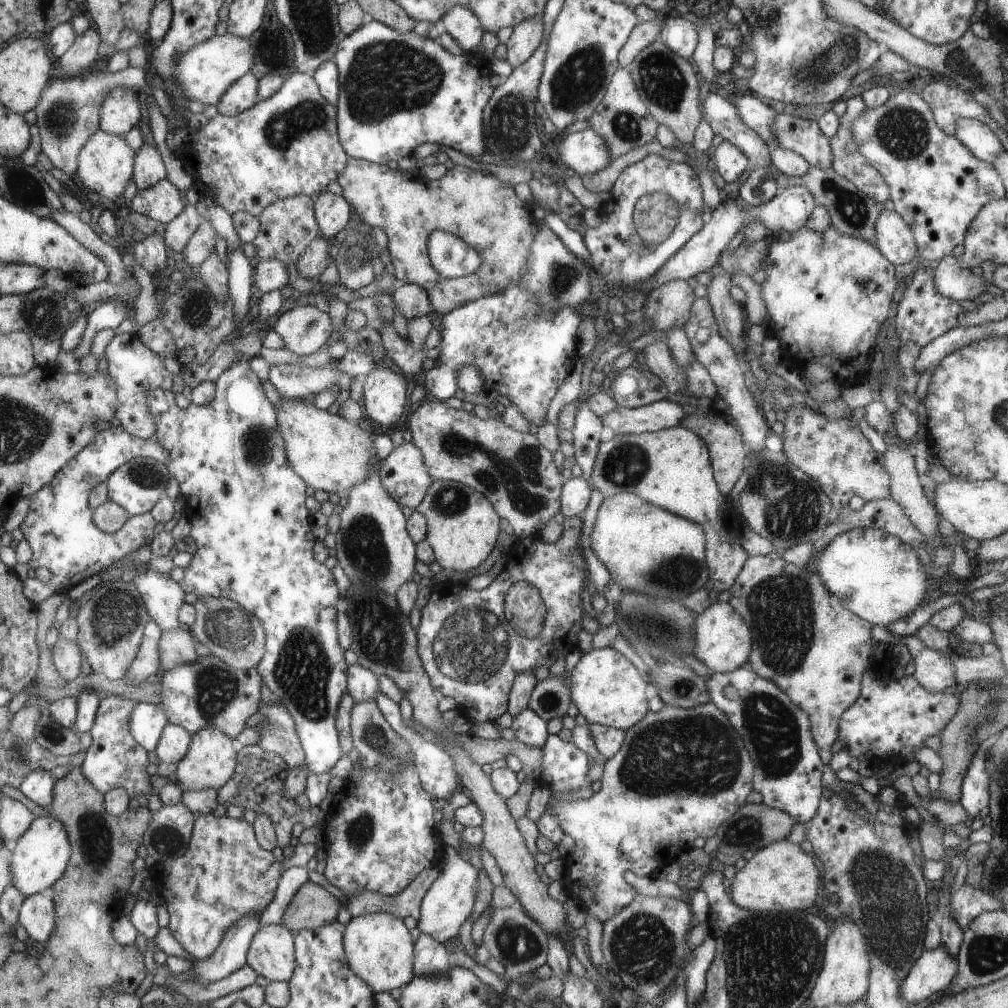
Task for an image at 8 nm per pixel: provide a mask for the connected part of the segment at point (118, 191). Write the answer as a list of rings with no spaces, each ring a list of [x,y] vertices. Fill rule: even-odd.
[[[101,130],[82,148],[81,168],[75,178],[88,190],[99,193],[101,198],[114,202],[116,198],[123,196],[126,186],[133,178],[136,157],[137,153],[126,144],[125,137]]]

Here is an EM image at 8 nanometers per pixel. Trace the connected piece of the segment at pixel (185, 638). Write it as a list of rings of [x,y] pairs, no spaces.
[[[187,628],[164,630],[161,637],[161,660],[163,671],[172,670],[180,664],[191,664],[198,658],[197,641]]]

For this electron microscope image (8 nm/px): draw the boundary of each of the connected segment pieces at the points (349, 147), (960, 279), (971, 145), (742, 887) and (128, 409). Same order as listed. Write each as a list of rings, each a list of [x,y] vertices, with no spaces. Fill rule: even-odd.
[[[368,21],[361,28],[358,28],[338,44],[338,51],[335,55],[337,70],[340,74],[340,98],[337,106],[337,126],[340,130],[340,142],[344,146],[345,152],[354,159],[368,160],[372,163],[387,165],[390,161],[398,161],[404,157],[412,156],[414,149],[423,143],[431,143],[448,146],[464,153],[474,160],[484,154],[486,142],[484,142],[484,124],[482,116],[490,96],[492,96],[492,86],[490,78],[482,74],[480,68],[470,64],[470,54],[454,56],[446,48],[443,48],[436,40],[426,36],[418,36],[416,32],[407,31],[406,33],[397,32],[396,29],[389,28],[377,21]]]
[[[947,255],[933,265],[934,286],[947,299],[954,301],[975,300],[986,290],[986,280],[962,267],[958,258]]]
[[[962,118],[957,120],[954,136],[958,138],[979,160],[992,164],[1002,150],[1001,138],[980,120]]]
[[[782,839],[762,847],[735,876],[730,878],[730,898],[740,908],[760,912],[808,910],[814,904],[820,888],[820,872],[812,854],[806,854],[798,844]]]
[[[136,333],[115,336],[107,346],[106,358],[110,378],[114,380],[118,391],[117,418],[121,421],[121,427],[140,439],[153,438],[157,433],[157,424],[152,410],[149,408],[148,392],[150,388],[162,388],[170,391],[172,374],[164,368],[162,358],[147,348]]]

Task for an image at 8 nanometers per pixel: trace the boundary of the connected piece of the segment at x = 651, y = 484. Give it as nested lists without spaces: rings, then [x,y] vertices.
[[[680,426],[661,429],[643,434],[615,435],[612,440],[602,442],[598,448],[598,455],[592,470],[594,488],[605,498],[619,493],[630,492],[641,497],[645,502],[657,505],[659,508],[685,517],[686,520],[700,524],[706,536],[706,560],[709,561],[711,590],[717,592],[728,591],[741,575],[750,556],[740,544],[738,538],[738,514],[732,502],[732,495],[721,492],[720,486],[714,479],[711,457],[705,441],[696,433]]]

